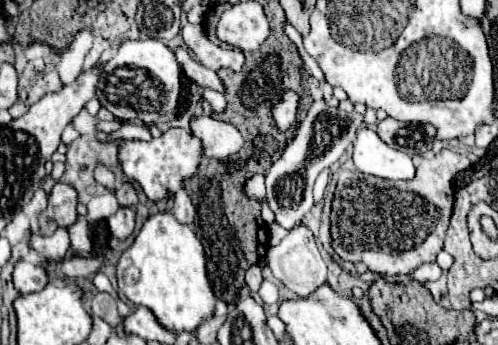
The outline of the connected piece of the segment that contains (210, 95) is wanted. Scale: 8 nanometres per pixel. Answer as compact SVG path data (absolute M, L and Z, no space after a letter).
M205 88L205 90L203 90L203 98L211 104L211 108L213 108L217 114L223 114L223 112L225 112L227 102L225 102L225 96L223 96L223 94L219 94L219 92L215 92L215 90Z

